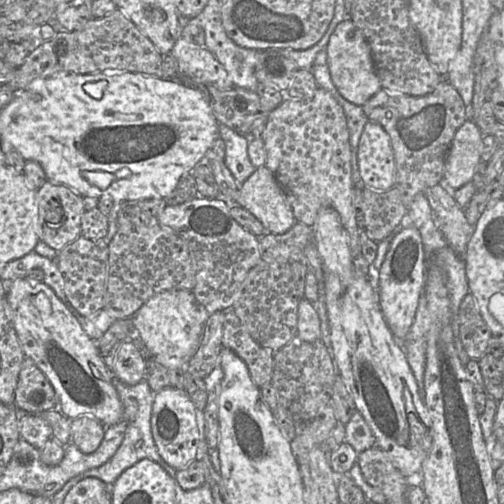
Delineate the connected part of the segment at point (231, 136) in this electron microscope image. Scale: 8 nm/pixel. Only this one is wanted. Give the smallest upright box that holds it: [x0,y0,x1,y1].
[219,124,256,185]

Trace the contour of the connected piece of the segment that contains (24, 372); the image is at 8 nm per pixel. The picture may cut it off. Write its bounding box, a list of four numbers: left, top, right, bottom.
[13,358,58,413]

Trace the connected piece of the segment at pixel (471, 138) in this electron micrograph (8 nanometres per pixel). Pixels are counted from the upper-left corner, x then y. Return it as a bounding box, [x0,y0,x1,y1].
[444,120,483,190]

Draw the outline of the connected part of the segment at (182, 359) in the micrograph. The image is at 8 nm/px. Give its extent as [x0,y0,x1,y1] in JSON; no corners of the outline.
[132,290,210,368]

